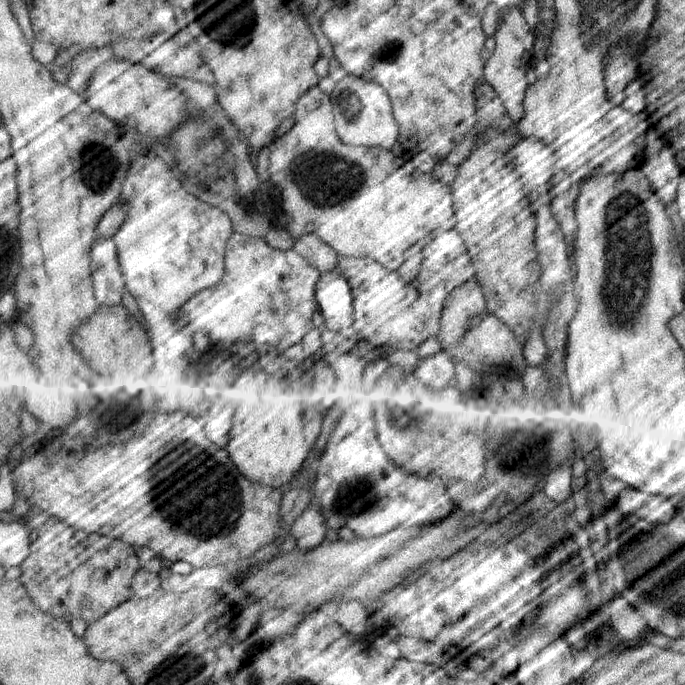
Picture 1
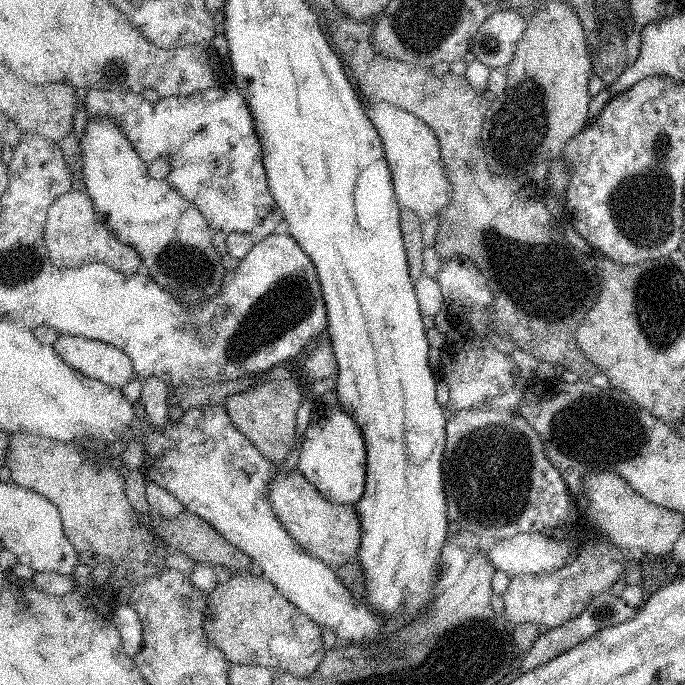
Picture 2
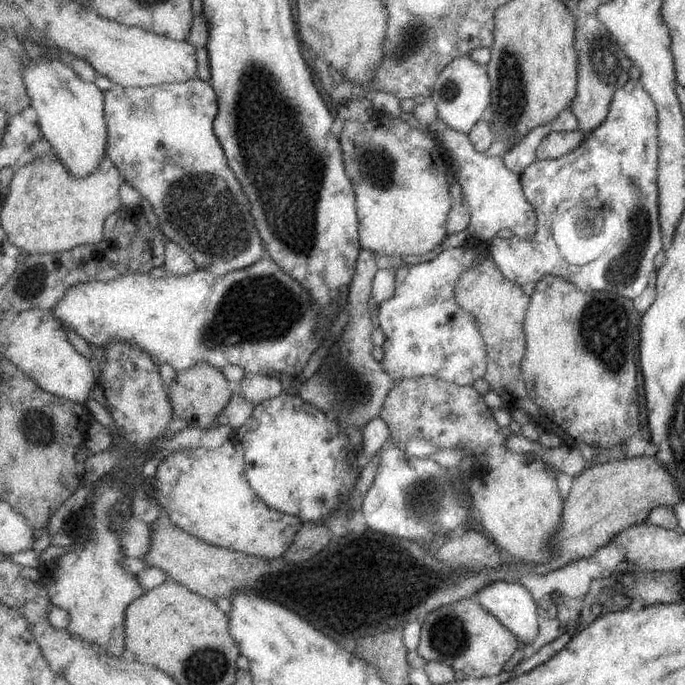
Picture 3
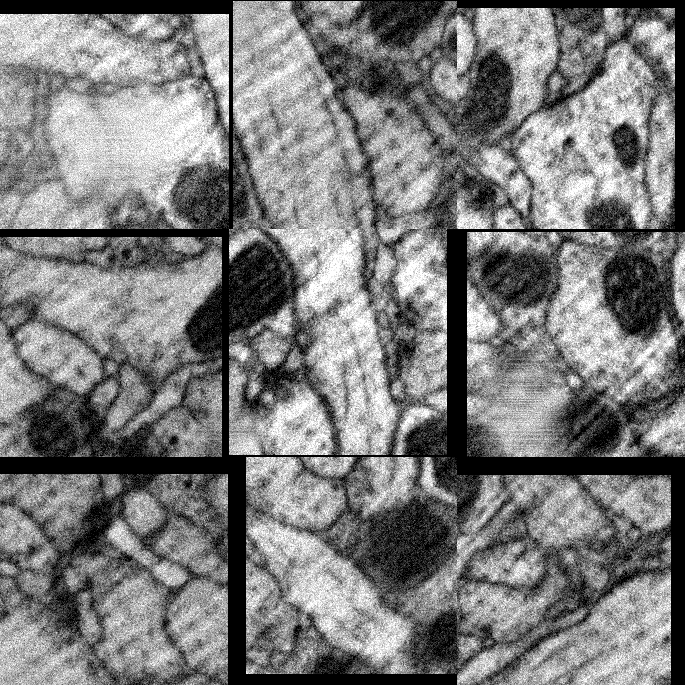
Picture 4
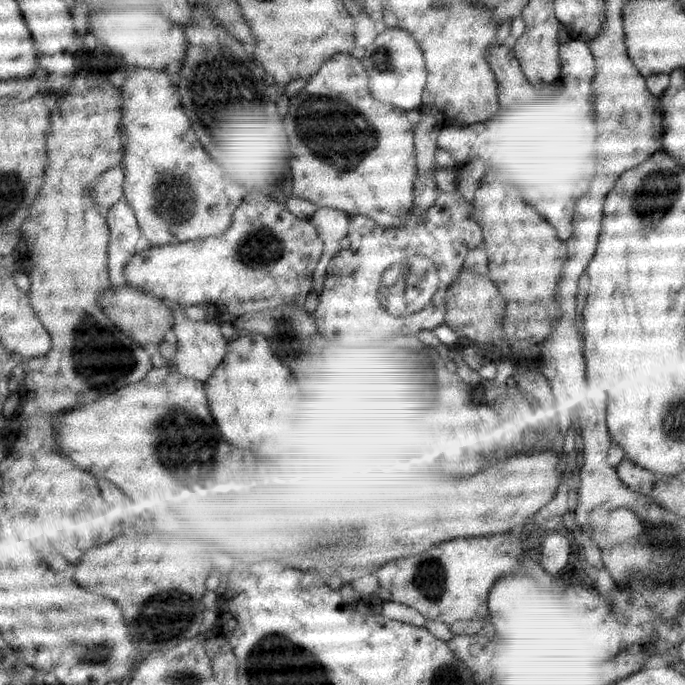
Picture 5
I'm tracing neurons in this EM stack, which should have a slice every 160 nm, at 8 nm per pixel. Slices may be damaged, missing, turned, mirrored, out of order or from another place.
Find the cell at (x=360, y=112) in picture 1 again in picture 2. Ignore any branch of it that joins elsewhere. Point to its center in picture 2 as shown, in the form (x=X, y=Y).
(x=496, y=44)

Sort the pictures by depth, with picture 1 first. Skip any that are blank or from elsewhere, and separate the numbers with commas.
1, 5, 3, 4, 2

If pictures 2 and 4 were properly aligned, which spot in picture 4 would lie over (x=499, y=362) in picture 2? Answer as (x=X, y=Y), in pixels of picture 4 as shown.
(x=474, y=353)

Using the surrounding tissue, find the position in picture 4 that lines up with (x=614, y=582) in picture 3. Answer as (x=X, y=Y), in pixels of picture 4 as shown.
(x=636, y=545)

